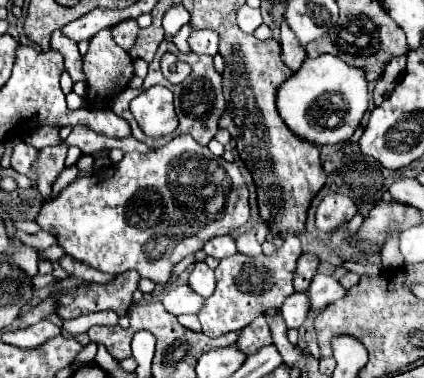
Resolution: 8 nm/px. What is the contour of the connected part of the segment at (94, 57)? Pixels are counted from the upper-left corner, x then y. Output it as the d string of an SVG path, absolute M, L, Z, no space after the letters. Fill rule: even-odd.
M103 28L89 40L89 52L83 56L83 70L87 78L87 102L91 106L109 106L111 100L127 88L135 74L131 56L115 44L111 28Z

